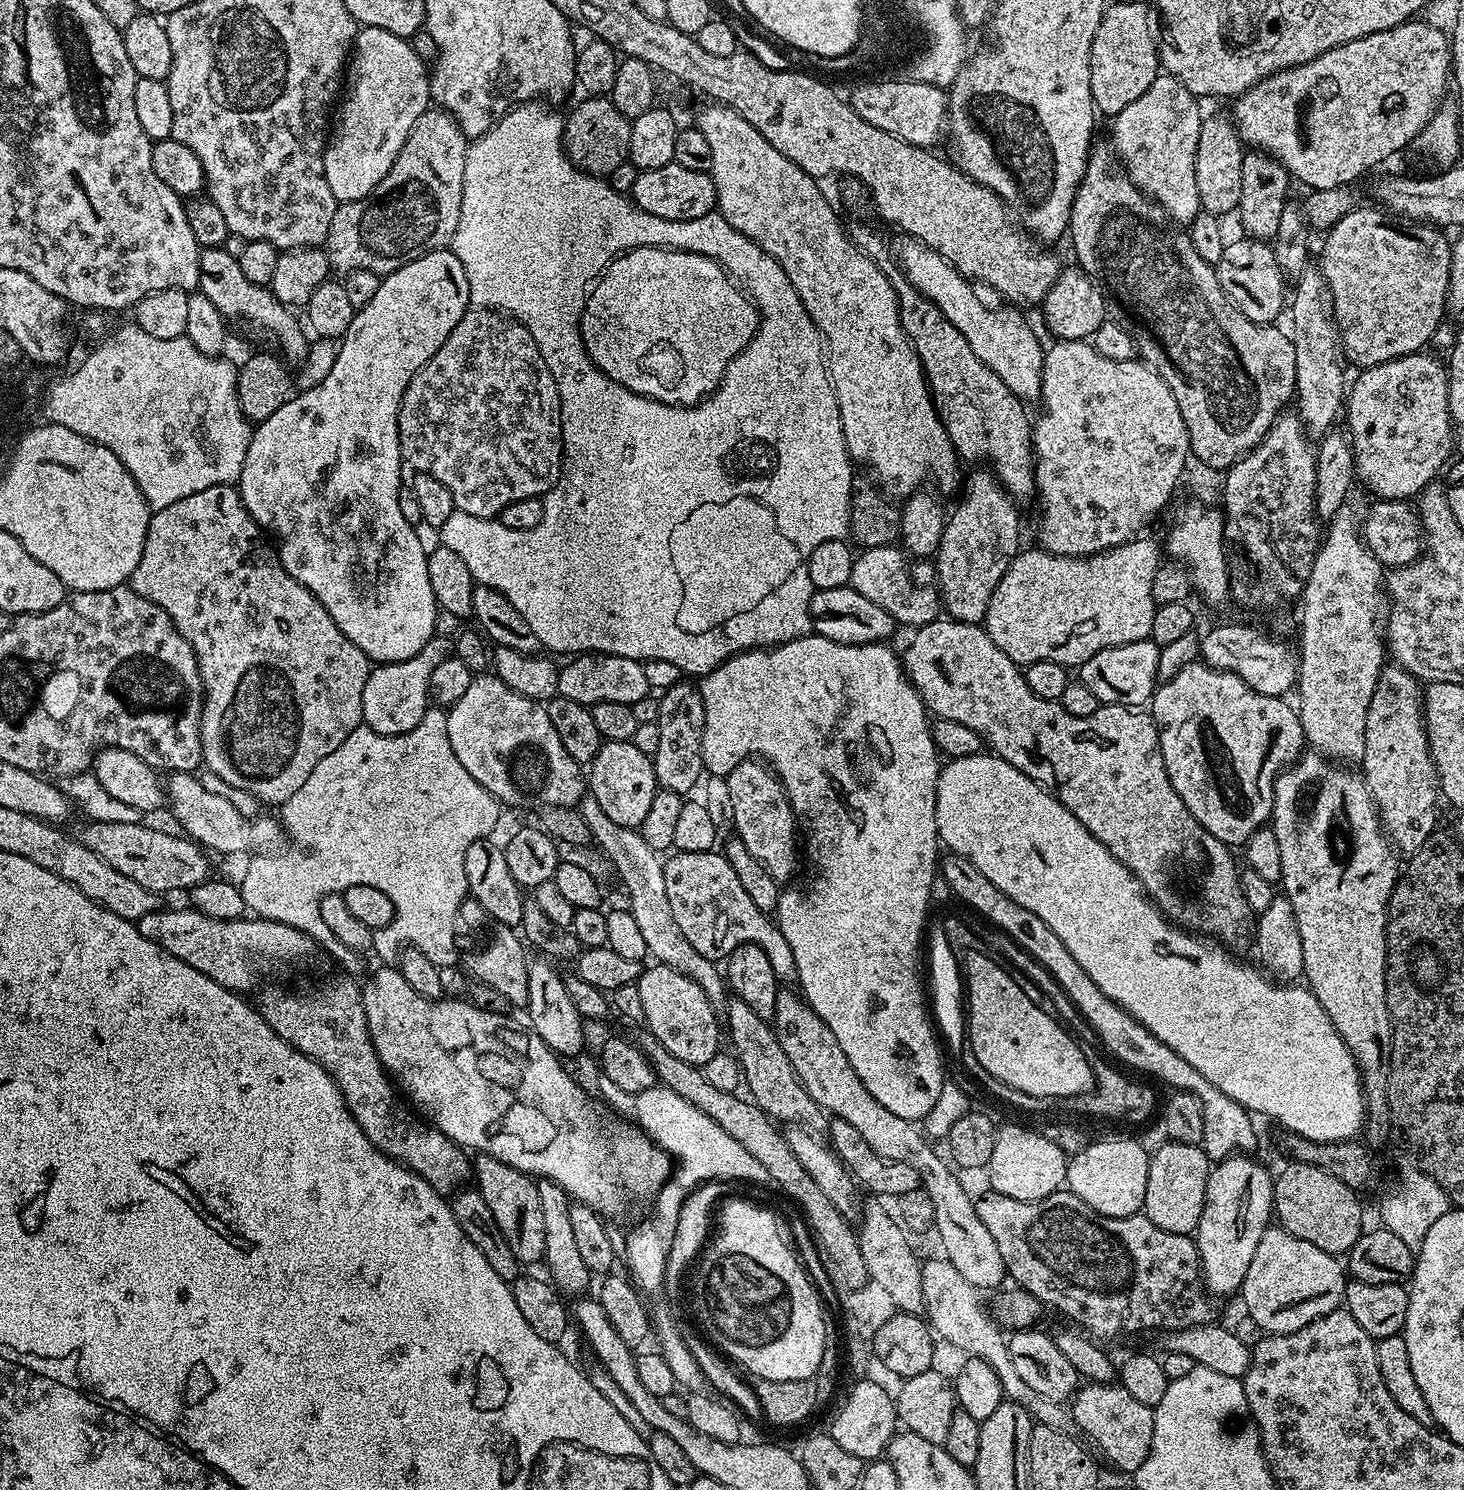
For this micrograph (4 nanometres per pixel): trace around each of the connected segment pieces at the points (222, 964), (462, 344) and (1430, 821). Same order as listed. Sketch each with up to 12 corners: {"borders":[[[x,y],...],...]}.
{"borders":[[[161,906],[142,938],[237,994],[313,940],[259,918]],[[469,307],[410,378],[403,463],[492,520],[560,479],[560,395]],[[1385,663],[1362,775],[1388,839],[1417,852],[1442,793],[1421,681]]]}

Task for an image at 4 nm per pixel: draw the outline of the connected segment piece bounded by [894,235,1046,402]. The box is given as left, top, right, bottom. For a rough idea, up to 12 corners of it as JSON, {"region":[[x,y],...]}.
{"region":[[901,235],[902,275],[1020,400],[1046,348],[1016,306],[987,308],[948,260]]}

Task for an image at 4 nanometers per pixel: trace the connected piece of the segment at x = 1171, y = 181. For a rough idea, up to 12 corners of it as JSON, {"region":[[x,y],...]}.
{"region":[[1161,74],[1111,121],[1123,171],[1191,225],[1201,101]]}

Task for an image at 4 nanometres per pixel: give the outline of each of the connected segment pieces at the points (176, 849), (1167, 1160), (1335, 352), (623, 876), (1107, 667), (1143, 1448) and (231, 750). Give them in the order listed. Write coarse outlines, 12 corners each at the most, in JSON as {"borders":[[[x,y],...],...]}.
{"borders":[[[89,819],[80,844],[165,894],[209,879],[205,849],[144,822]],[[1164,1142],[1148,1158],[1143,1215],[1195,1233],[1210,1161]],[[1324,273],[1291,297],[1298,415],[1321,438],[1346,404],[1342,336]],[[592,795],[578,811],[653,961],[723,1001],[721,969],[670,914],[661,857]],[[1151,638],[1079,665],[1101,705],[1139,709],[1158,687]],[[1085,1383],[1077,1429],[1125,1474],[1142,1466],[1153,1409],[1119,1383]],[[233,485],[148,517],[190,642],[202,764],[282,806],[370,661]]]}

